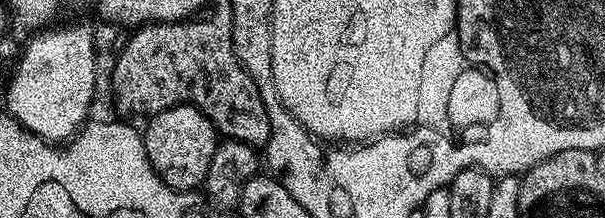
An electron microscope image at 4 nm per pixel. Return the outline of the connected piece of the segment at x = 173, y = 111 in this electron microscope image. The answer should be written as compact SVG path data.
M174 106L163 110L160 114L150 115L146 119L147 130L142 131L145 152L149 156L149 164L153 164L155 175L169 188L176 192L195 192L206 183L209 164L213 160L213 152L217 145L217 131L214 124L195 106Z

